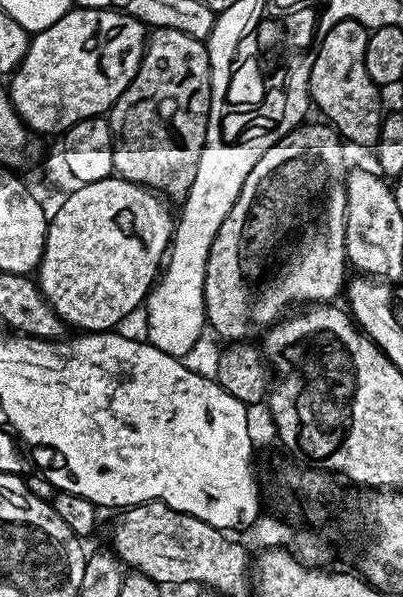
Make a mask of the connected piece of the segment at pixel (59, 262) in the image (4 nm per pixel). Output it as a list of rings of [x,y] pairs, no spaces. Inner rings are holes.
[[[113,174],[107,176],[104,180],[98,182],[90,182],[73,187],[73,192],[63,197],[60,209],[48,221],[48,233],[46,234],[46,242],[44,243],[44,253],[40,259],[40,267],[38,269],[38,283],[42,294],[46,298],[46,302],[50,302],[50,306],[62,317],[65,325],[76,327],[76,330],[89,332],[107,332],[115,329],[116,324],[120,324],[136,307],[143,305],[147,301],[149,292],[152,291],[153,284],[158,279],[158,273],[161,271],[162,265],[166,260],[166,253],[172,242],[172,230],[174,227],[173,213],[168,213],[164,209],[165,201],[161,199],[157,193],[150,188],[143,188],[140,184],[135,184],[129,180],[121,180],[119,176]]]

